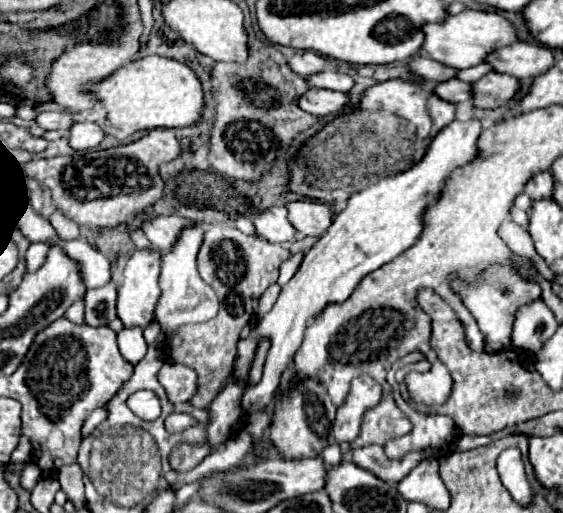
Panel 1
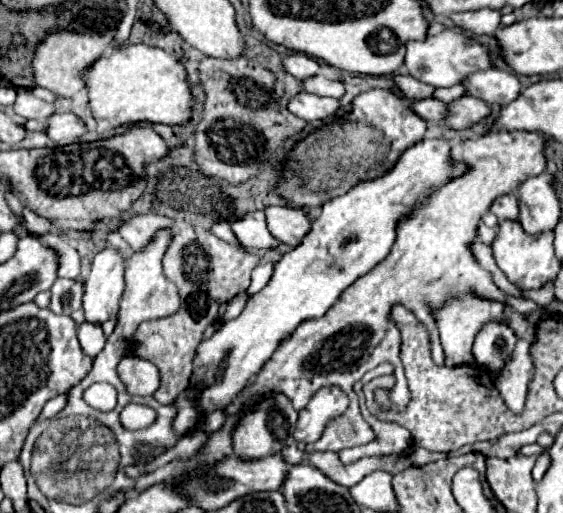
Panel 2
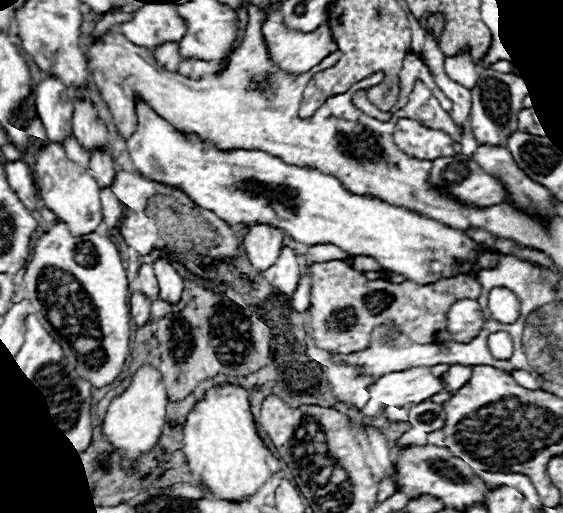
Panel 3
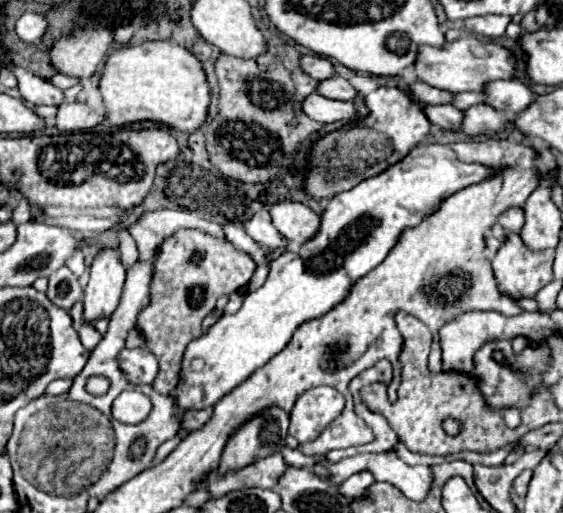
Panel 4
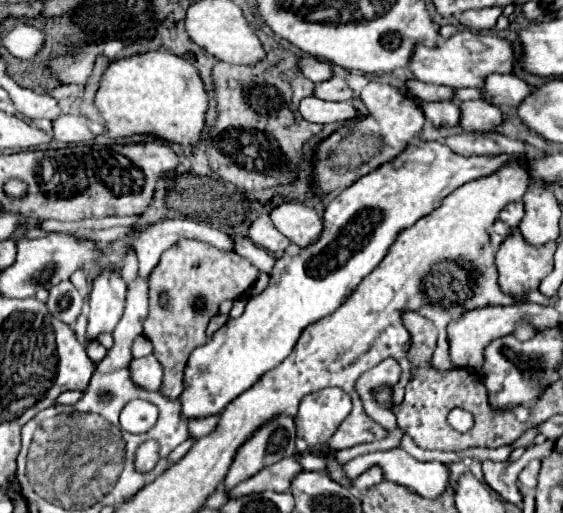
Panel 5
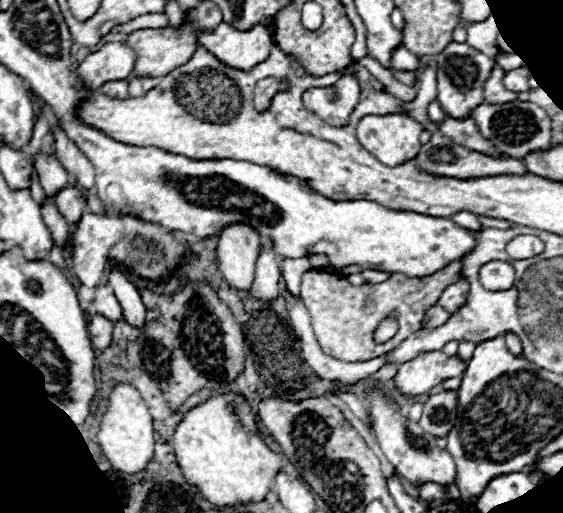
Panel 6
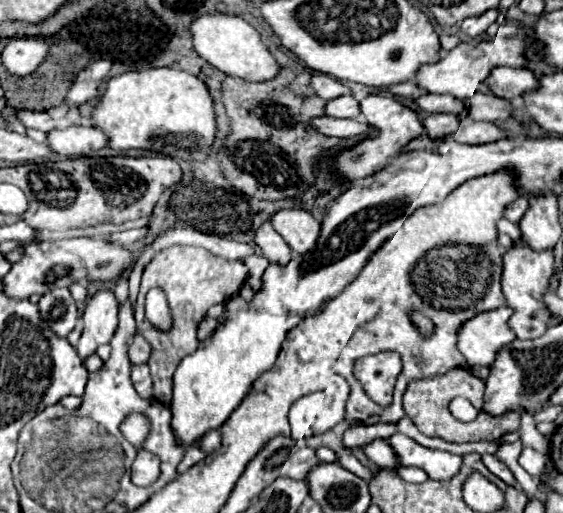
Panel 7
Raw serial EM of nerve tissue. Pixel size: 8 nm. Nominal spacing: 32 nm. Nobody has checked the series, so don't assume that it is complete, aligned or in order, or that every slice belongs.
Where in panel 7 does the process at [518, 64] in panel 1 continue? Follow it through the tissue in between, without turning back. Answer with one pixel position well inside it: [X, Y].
[507, 83]

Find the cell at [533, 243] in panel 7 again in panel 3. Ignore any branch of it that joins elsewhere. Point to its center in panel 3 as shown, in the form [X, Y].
[157, 23]

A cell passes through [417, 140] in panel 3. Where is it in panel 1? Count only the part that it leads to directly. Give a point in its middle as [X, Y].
[365, 393]

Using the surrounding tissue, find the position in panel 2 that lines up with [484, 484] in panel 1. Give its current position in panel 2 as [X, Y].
[440, 501]

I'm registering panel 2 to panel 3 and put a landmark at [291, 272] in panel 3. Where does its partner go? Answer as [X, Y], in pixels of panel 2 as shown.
[256, 238]

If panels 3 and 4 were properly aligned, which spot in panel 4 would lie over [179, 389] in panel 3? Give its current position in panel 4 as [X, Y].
[221, 66]

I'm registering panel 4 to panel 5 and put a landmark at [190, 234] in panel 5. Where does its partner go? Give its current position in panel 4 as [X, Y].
[191, 227]

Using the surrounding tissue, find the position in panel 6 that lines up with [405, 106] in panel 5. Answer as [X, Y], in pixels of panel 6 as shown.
[83, 239]

